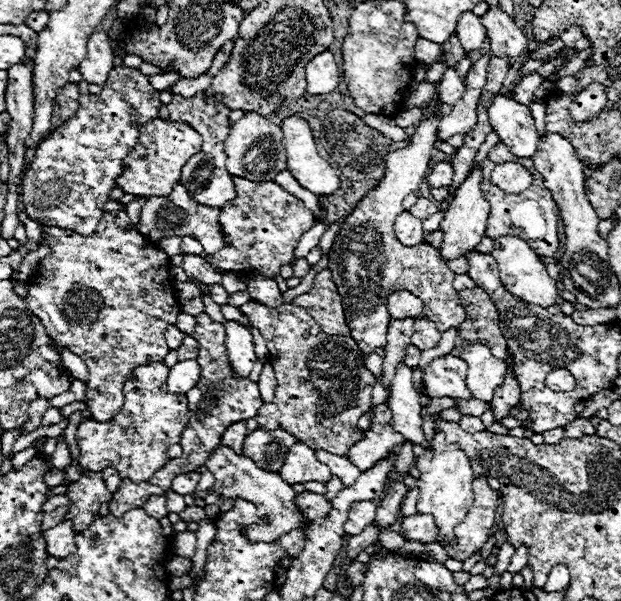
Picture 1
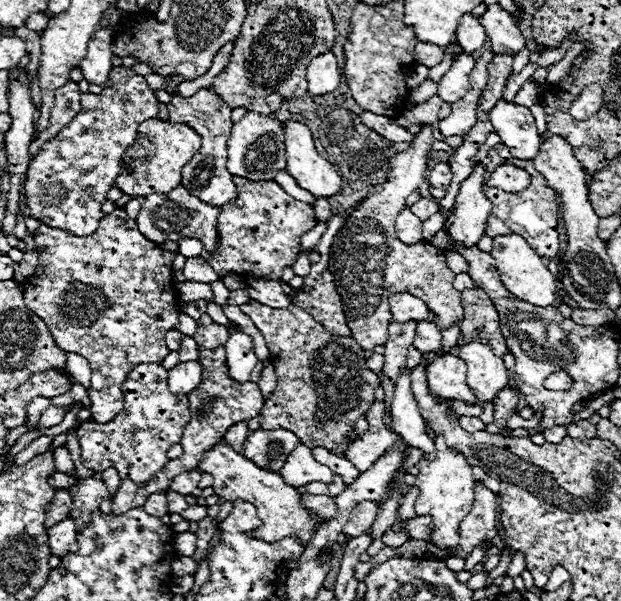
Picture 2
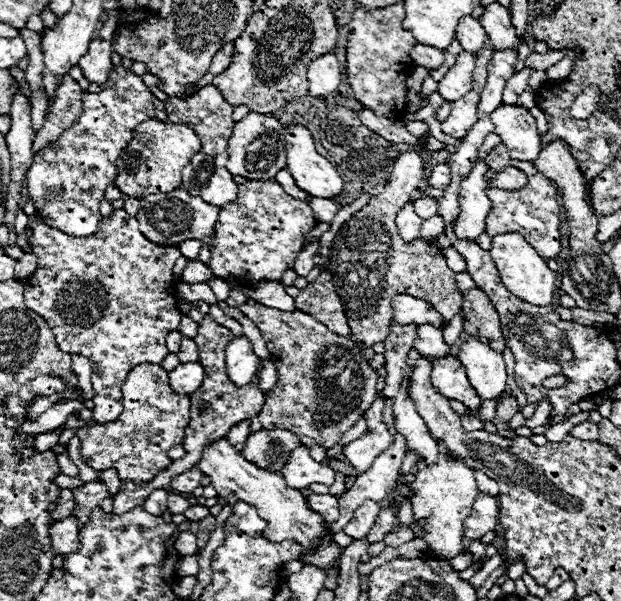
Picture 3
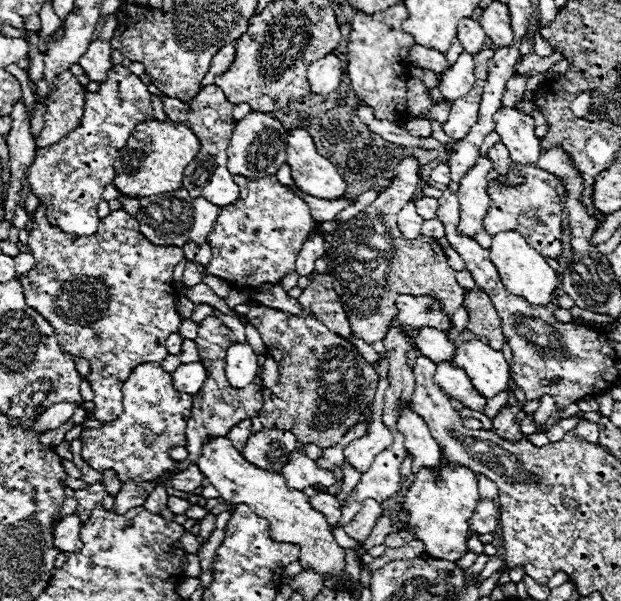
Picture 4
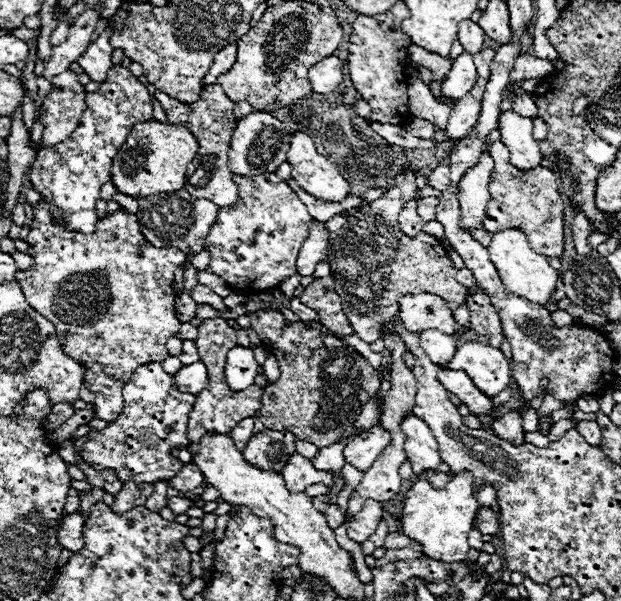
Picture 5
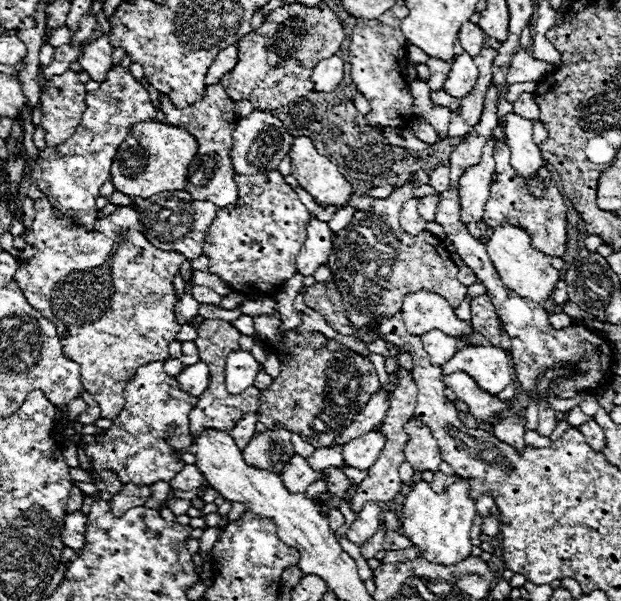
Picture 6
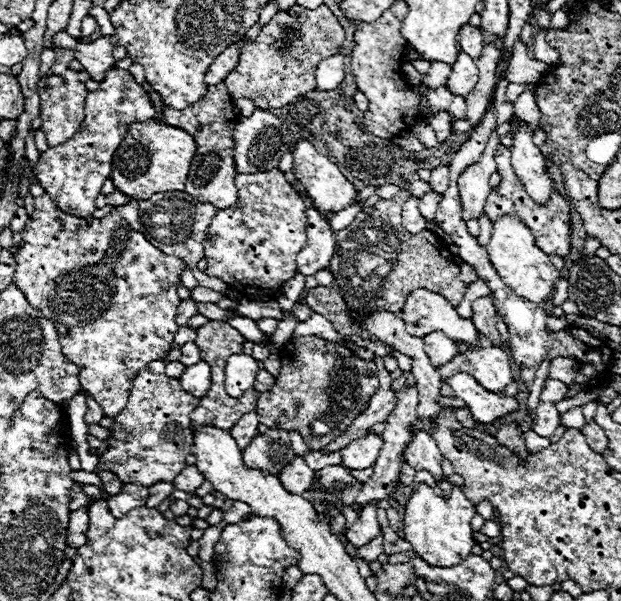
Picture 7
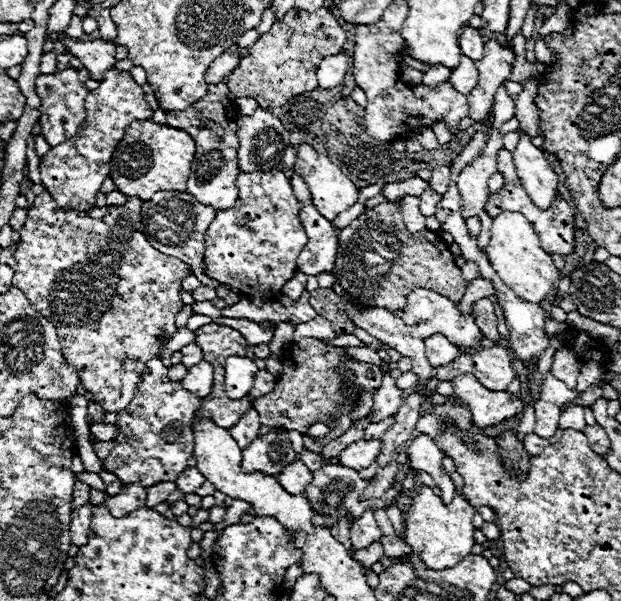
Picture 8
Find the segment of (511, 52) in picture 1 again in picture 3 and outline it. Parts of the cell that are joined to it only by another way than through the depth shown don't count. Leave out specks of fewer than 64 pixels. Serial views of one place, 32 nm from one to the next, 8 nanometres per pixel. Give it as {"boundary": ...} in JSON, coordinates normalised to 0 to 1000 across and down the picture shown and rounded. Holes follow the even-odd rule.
{"boundary":[[[792,3],[789,10],[783,10],[779,23],[770,33],[783,47],[783,57],[792,67],[795,83],[837,77],[841,67],[831,60],[831,50],[828,50],[824,33],[821,33],[821,17],[812,13],[808,7]]]}

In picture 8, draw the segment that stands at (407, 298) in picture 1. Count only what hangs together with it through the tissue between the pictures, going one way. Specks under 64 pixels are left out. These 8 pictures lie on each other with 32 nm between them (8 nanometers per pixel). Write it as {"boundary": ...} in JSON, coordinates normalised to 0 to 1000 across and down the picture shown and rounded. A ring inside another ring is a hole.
{"boundary":[[[670,479],[654,502],[654,512],[644,519],[644,529],[651,532],[657,552],[670,562],[689,562],[702,552],[721,559],[721,566],[728,566],[728,572],[734,572],[738,579],[754,579],[754,582],[773,582],[776,579],[776,552],[763,532],[760,522],[744,522],[738,516],[738,509],[721,499],[718,493],[709,493],[689,479]]]}

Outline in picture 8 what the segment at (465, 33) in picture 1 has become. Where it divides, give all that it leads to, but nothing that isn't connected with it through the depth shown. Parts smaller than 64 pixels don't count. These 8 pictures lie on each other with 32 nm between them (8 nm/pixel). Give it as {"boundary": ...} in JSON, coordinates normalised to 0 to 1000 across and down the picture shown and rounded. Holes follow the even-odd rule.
{"boundary":[[[754,43],[754,47],[741,57],[738,70],[741,70],[744,87],[747,87],[754,97],[773,100],[773,97],[779,93],[779,70],[776,70],[776,60],[773,60],[773,53],[770,53],[767,47],[757,47],[757,43]]]}

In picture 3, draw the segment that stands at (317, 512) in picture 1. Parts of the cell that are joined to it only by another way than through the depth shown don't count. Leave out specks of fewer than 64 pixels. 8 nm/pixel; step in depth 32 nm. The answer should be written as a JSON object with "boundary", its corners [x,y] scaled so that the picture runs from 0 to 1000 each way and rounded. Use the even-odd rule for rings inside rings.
{"boundary":[[[499,822],[493,829],[496,829],[496,842],[506,852],[519,855],[525,869],[544,865],[544,829],[541,825],[531,825],[531,822]]]}

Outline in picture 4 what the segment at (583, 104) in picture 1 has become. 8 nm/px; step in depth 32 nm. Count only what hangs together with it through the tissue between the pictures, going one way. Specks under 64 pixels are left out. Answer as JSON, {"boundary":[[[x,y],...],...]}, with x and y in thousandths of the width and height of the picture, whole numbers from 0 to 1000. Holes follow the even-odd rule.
{"boundary":[[[937,153],[934,163],[928,163],[921,186],[924,186],[924,193],[944,193],[950,183],[953,183],[953,160],[947,153]]]}

